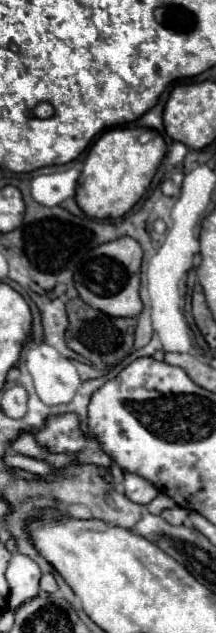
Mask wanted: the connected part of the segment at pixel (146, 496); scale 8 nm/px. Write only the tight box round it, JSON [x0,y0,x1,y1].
[125,474,159,504]

